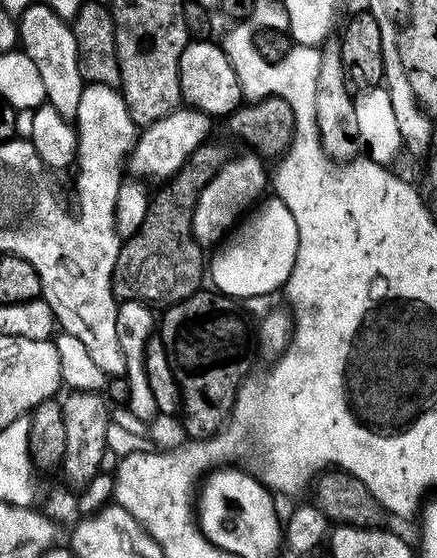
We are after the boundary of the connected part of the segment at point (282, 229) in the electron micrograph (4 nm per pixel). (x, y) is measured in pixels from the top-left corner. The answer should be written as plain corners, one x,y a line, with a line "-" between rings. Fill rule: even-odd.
269,196
220,243
218,254
208,263
207,274
220,293
234,300
261,298
272,290
280,291
289,281
298,248
295,216
291,216
287,204

